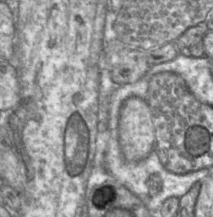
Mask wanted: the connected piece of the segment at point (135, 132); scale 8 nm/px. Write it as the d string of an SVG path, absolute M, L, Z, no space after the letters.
M127 98L119 112L118 141L129 162L145 159L155 146L155 126L151 109L145 99Z

